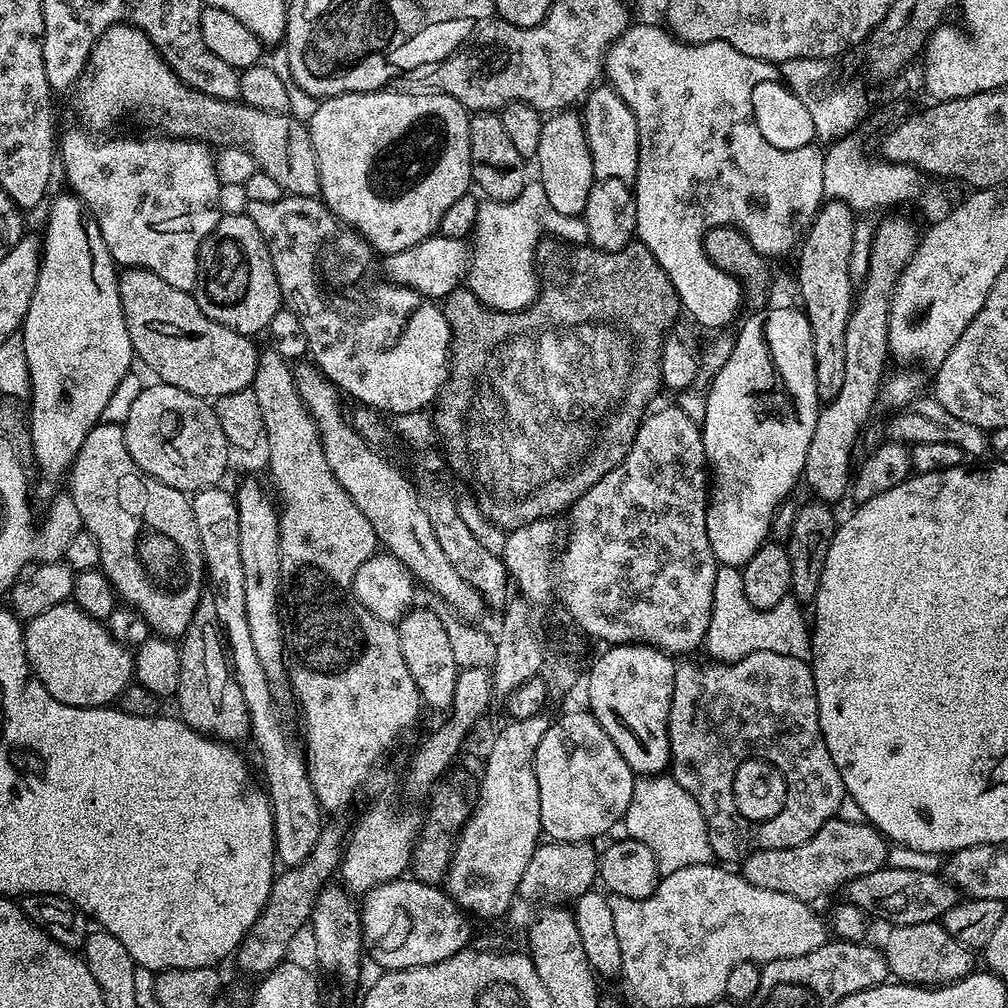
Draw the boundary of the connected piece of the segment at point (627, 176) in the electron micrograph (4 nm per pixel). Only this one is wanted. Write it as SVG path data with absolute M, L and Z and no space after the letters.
M611 86L593 87L592 91L582 101L582 123L588 149L592 155L592 174L596 180L618 178L624 184L632 186L636 183L638 170L638 154L640 139L638 126L634 122L634 114L626 102Z

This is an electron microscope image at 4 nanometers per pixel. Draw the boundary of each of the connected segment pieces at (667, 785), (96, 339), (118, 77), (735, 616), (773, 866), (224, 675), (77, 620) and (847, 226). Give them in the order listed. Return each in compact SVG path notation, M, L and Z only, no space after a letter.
M671 774L640 776L634 782L634 794L630 794L630 806L622 821L631 839L642 842L654 850L658 870L662 874L682 870L686 866L707 864L713 859L706 822L698 802L674 782Z
M67 195L47 205L48 225L42 235L38 282L22 325L32 400L32 409L30 406L26 412L27 425L33 442L34 464L44 476L60 476L63 472L65 475L71 469L78 450L82 450L82 442L86 442L86 434L101 423L114 390L133 371L132 360L134 364L130 330L126 330L126 318L122 314L118 265L110 250L106 250L106 242L102 242L91 212L79 196Z
M115 24L104 30L104 33L98 38L98 42L94 42L94 46L90 50L88 59L84 62L82 74L76 80L74 91L71 93L72 104L76 107L76 116L81 125L88 130L96 130L92 128L108 128L111 124L116 124L123 118L127 112L136 112L136 116L144 124L149 124L149 129L159 130L165 136L174 136L178 140L200 140L203 144L221 148L244 148L256 160L256 167L261 172L270 174L270 178L274 178L274 182L278 182L278 186L284 188L285 193L290 196L315 196L320 195L320 175L318 174L318 158L314 154L314 146L310 142L310 134L308 133L307 123L296 120L292 115L285 115L283 112L267 112L266 110L251 108L248 104L237 102L236 100L220 100L216 96L208 96L204 92L198 91L196 88L189 88L187 84L180 81L178 76L174 74L174 70L170 70L170 66L160 57L160 52L150 42L150 38L140 28L136 28L133 24Z
M719 565L714 574L714 606L710 610L710 626L704 635L703 651L708 651L713 661L722 664L733 664L758 650L808 660L812 655L812 633L809 621L804 621L799 607L801 605L791 594L770 610L750 606L750 598L746 598L746 590L742 590L741 569Z
M837 818L827 820L818 834L802 842L802 846L750 853L742 862L742 874L746 882L762 886L762 890L778 890L778 894L790 894L799 900L816 902L819 896L826 895L834 888L841 889L849 880L874 874L874 870L885 867L889 847L884 833L871 824L851 818Z
M211 594L200 597L198 606L194 610L194 618L190 618L190 626L182 639L180 645L180 677L176 687L174 703L180 707L179 719L189 724L196 732L203 732L214 740L225 742L240 742L236 740L249 739L252 727L246 710L246 698L242 698L242 690L238 686L236 677L232 675L232 665L226 655L226 645L218 622L218 609L214 606L214 598Z
M75 602L50 606L24 624L26 658L32 673L66 706L102 708L119 701L122 690L133 683L134 656L113 638L107 623L83 612Z
M829 199L822 204L812 225L799 245L800 261L796 264L796 284L800 287L802 310L808 315L814 334L814 382L821 401L827 402L842 390L846 375L846 322L854 303L854 277L850 258L858 216L840 200Z

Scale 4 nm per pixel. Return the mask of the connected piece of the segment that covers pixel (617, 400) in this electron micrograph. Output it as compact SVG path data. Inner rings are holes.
M556 238L541 239L536 245L536 279L539 281L538 291L536 293L536 301L533 302L530 307L523 308L521 310L522 313L524 313L524 316L513 316L511 312L498 312L493 309L483 307L478 297L476 297L476 295L474 295L474 293L472 293L467 286L455 288L454 291L451 292L450 295L445 296L442 301L444 317L446 318L446 322L452 331L452 347L450 349L448 377L442 386L440 395L437 396L434 401L434 409L436 408L436 412L434 411L434 428L438 433L439 439L440 436L442 439L444 439L445 454L443 453L443 455L446 457L447 467L449 469L453 468L453 470L456 471L457 474L460 475L461 478L464 479L474 491L476 491L476 493L474 493L474 499L476 504L482 510L485 518L487 518L487 520L492 524L497 524L499 528L503 528L505 530L521 528L522 526L526 526L535 520L556 518L559 517L559 512L567 513L569 509L571 509L572 505L578 502L578 498L582 498L582 494L586 494L586 490L590 490L590 486L594 486L594 482L598 482L606 475L607 472L614 470L614 466L618 466L622 462L622 458L626 458L626 454L630 450L630 446L636 437L636 432L640 429L640 422L644 419L646 413L649 411L650 405L648 405L648 403L651 402L652 395L654 395L658 390L661 391L662 388L662 381L660 378L660 351L662 351L664 348L664 341L666 339L666 333L664 333L664 331L666 331L667 328L675 322L676 315L681 315L682 312L678 294L674 290L674 286L670 282L670 278L666 278L666 270L662 270L662 266L658 266L658 262L654 258L654 254L650 254L650 250L646 250L646 246L639 242L628 244L622 250L618 250L617 252L607 252L601 248L591 247L588 244L561 242ZM534 404L540 404L540 412L544 412L544 414L540 414L542 418L548 418L548 416L550 416L550 420L548 420L548 422L550 422L550 428L548 428L548 432L546 432L546 434L552 434L552 436L550 436L550 438L530 438L530 446L526 446L526 448L524 448L524 444L522 444L522 442L518 442L518 444L516 444L516 440L514 440L514 444L512 444L514 448L508 448L508 454L502 454L502 450L500 450L500 446L502 446L502 444L500 444L500 442L502 442L502 440L500 440L502 424L504 424L504 422L508 424L508 420L512 420L512 418L516 420L516 416L536 416L536 412L534 412ZM524 452L526 452L526 464L520 464L520 458L524 456Z

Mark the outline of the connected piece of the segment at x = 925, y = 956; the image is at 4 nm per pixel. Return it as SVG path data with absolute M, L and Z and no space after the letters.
M931 920L917 924L897 924L890 930L890 938L882 945L889 973L901 984L939 986L953 984L974 971L973 949L962 946L958 938L946 934L943 923Z

